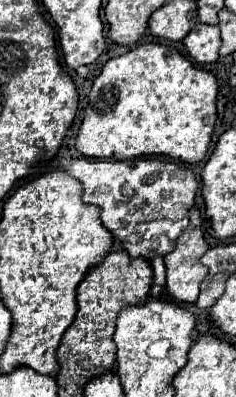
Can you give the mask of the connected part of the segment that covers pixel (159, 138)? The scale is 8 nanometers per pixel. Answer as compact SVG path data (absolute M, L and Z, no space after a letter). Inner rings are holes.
M154 42L140 44L124 56L108 60L94 80L88 94L90 102L76 136L76 150L86 158L132 160L138 156L168 156L186 164L198 164L206 156L212 140L216 94L216 78L210 72L196 68L176 48Z

